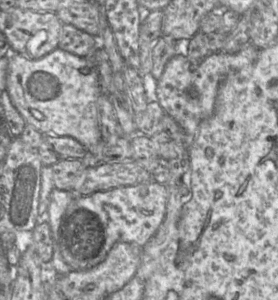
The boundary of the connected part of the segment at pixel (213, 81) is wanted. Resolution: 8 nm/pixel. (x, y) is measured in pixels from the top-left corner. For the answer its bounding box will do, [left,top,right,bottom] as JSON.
[157,43,259,138]

